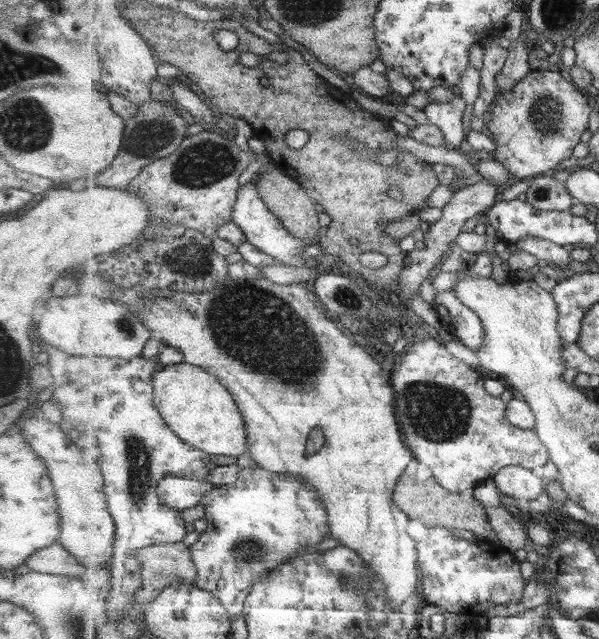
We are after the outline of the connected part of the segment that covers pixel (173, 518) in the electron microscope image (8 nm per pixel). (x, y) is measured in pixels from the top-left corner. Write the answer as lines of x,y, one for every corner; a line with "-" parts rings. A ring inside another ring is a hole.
45,348
45,352
47,352
47,368
52,376
52,392
48,395
48,398
51,403
54,403
55,406
59,407
61,410
61,416
63,418
63,426
67,429
67,431
74,435
80,442
90,447
90,451
93,454
97,455
98,464
102,467
103,476
104,476
104,485
108,498
108,506
110,509
110,513
114,515
114,519
117,526
116,539
114,542
114,557
112,561
109,563
109,569
112,574
112,585
113,588
110,592
110,597
108,598
109,604
111,607
109,608
109,614
112,621
120,621
125,615
126,611
125,606
134,602
135,593
139,590
139,586
141,586
141,566
139,566
139,562
137,562
138,552
146,549
148,546
153,546
155,544
175,544
180,543
185,540
185,536
187,536
187,521
183,518
183,511
178,508
173,508
169,506
158,493
158,484
162,478
166,476
173,475
181,478
189,478
193,480
208,480
208,477
211,474
211,468
209,468
209,462
211,462
210,454
207,452
203,452
197,448
191,446
191,444
184,442
181,438
179,438
178,434
175,434
175,431
166,423
166,419
162,417
162,414
159,412
158,407
155,406
153,402
153,396
155,394
154,388
154,374
155,368
159,366
159,362
157,359
148,359
148,358
135,358
135,360
117,360
117,358
75,358
73,356
67,356
64,352
59,352
59,350
55,350
55,348
-
93,444
95,444
95,448
99,450
99,452
93,452
91,448
93,448

